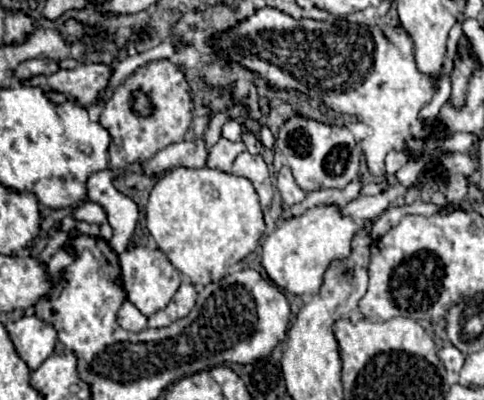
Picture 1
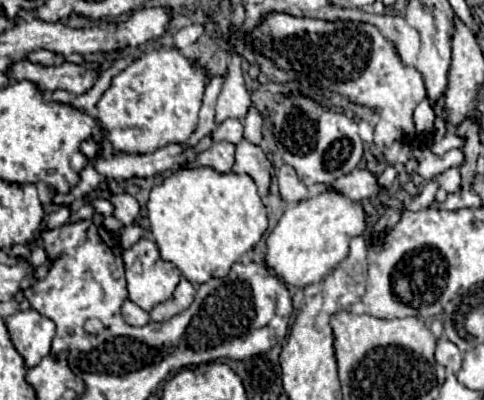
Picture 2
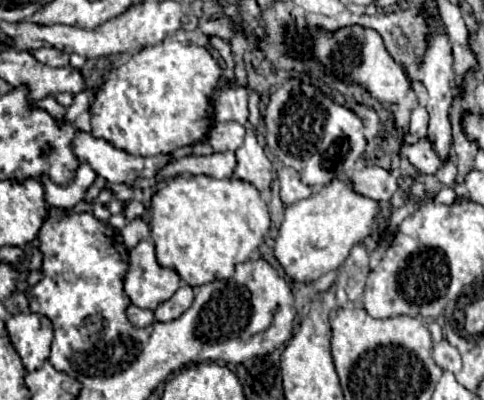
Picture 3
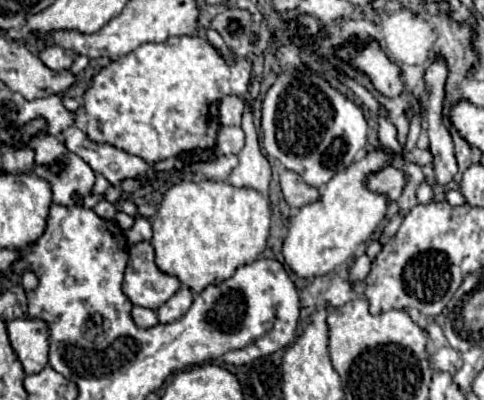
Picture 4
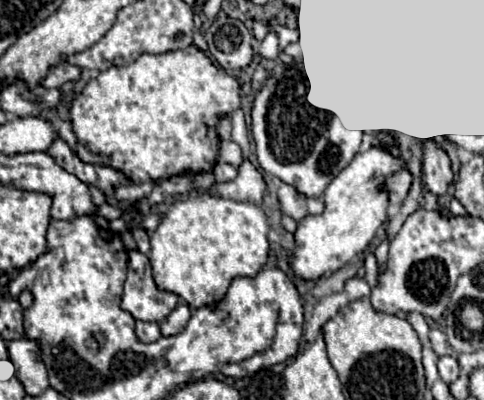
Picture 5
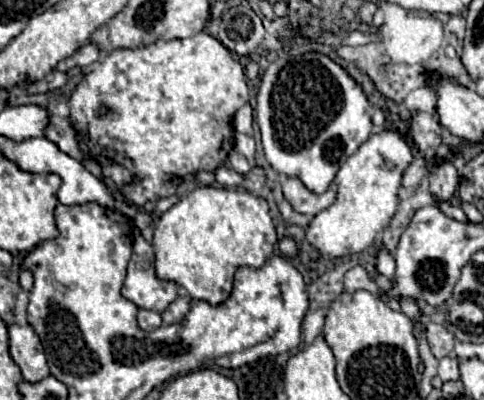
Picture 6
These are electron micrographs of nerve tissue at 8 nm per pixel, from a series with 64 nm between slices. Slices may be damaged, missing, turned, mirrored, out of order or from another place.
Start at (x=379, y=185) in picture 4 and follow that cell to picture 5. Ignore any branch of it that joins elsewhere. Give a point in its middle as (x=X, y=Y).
(x=399, y=186)

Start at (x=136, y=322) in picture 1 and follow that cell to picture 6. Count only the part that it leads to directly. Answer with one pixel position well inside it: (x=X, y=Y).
(x=148, y=320)

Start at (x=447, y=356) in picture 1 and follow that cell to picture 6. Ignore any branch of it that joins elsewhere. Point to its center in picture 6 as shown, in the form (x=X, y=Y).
(x=448, y=368)

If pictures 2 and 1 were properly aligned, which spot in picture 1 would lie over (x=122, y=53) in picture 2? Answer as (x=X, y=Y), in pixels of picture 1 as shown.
(x=122, y=59)

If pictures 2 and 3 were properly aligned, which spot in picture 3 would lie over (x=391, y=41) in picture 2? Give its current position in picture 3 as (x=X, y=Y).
(x=391, y=41)

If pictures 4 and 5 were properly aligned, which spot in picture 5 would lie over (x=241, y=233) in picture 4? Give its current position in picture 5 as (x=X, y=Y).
(x=238, y=244)

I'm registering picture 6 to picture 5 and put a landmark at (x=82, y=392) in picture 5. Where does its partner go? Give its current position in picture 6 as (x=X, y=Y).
(x=81, y=376)

